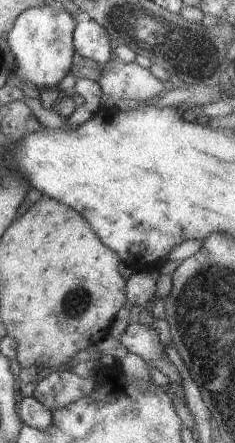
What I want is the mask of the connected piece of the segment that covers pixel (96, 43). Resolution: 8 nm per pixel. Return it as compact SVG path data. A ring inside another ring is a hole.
M95 20L76 22L72 33L75 53L84 58L105 64L111 55L110 37L104 27Z

